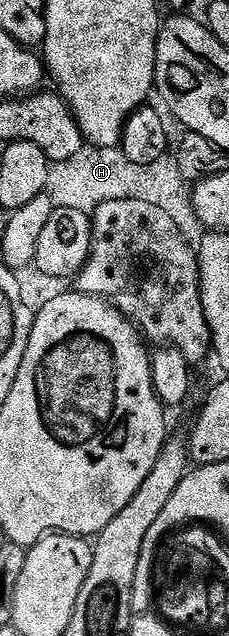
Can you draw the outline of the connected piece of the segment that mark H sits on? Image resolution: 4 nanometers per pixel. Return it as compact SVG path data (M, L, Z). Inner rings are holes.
M85 145L84 149L79 150L77 155L70 156L70 160L53 162L48 167L48 189L46 193L52 198L53 204L57 208L74 208L85 212L94 212L106 200L146 200L146 204L154 204L174 220L174 224L180 226L180 233L188 239L189 242L199 243L206 227L200 223L200 220L194 212L192 203L193 187L190 182L183 178L182 170L179 167L179 160L176 156L166 156L162 160L154 160L154 164L134 164L130 156L119 146L110 148L98 148L97 146Z

